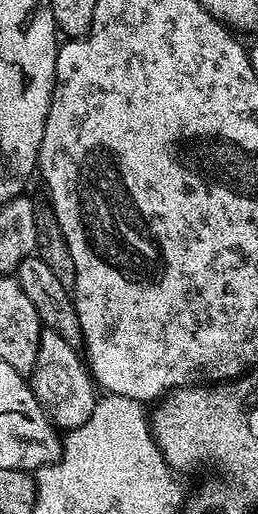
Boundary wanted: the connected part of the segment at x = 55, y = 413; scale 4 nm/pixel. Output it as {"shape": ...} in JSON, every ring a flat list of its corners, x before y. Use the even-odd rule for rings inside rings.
{"shape":[[41,329,38,360,34,360,30,385,48,417,64,432,86,424,98,401,98,390,85,359,81,355,79,358,76,354,78,354,77,347,66,344,66,340,62,340,62,336,58,336,56,330]]}

